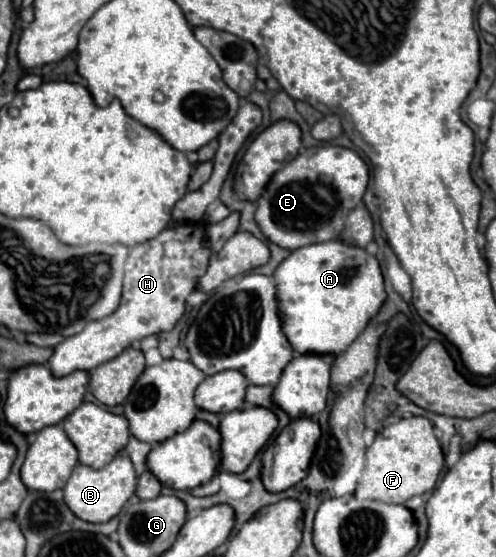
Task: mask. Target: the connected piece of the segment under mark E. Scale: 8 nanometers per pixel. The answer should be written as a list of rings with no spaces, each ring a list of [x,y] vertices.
[[[338,145],[304,149],[266,185],[258,199],[256,223],[268,241],[290,251],[338,239],[348,213],[362,203],[368,181],[368,163],[356,151]]]

